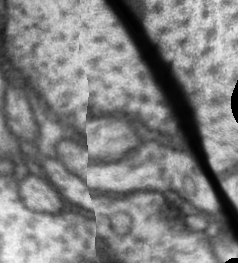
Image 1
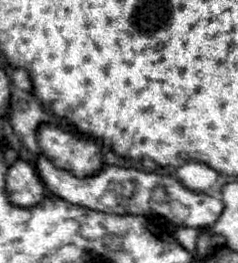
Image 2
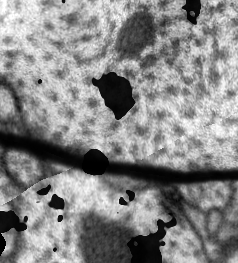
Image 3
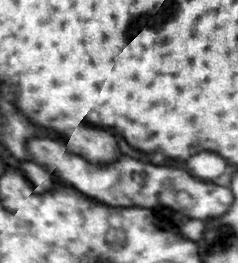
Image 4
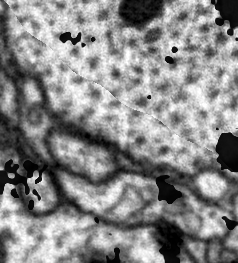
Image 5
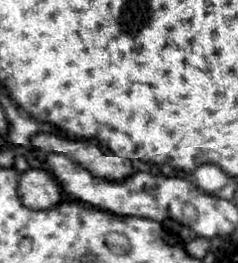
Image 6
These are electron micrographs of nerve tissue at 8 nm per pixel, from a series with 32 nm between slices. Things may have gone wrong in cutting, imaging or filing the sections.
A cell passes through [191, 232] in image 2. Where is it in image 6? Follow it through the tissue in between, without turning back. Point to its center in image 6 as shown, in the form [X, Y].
[200, 246]

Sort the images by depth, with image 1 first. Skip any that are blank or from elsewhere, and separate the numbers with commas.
1, 6, 4, 2, 5, 3

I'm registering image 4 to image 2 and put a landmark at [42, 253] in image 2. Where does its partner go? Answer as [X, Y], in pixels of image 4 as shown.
[53, 241]

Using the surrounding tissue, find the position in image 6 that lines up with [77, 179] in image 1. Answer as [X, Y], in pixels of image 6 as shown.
[84, 172]

